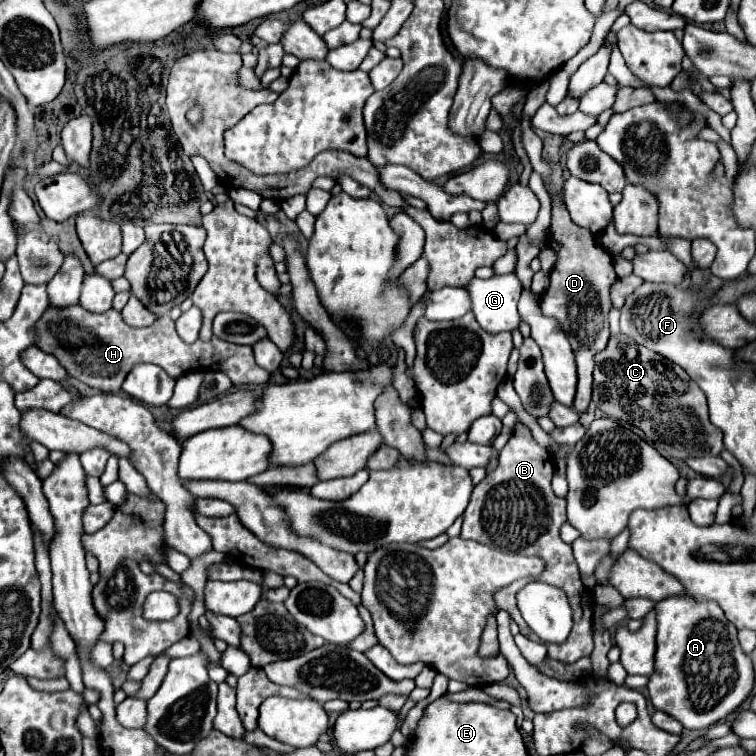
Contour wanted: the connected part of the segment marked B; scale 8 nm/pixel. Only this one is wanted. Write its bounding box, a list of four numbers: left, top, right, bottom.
[461,423,595,663]

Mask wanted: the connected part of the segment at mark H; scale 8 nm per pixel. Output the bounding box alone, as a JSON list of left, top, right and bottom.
[37,305,269,393]

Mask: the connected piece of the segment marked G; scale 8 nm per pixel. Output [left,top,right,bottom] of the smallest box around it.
[469,273,523,333]

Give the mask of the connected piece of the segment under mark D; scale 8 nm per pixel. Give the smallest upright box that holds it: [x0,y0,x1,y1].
[541,203,617,413]

